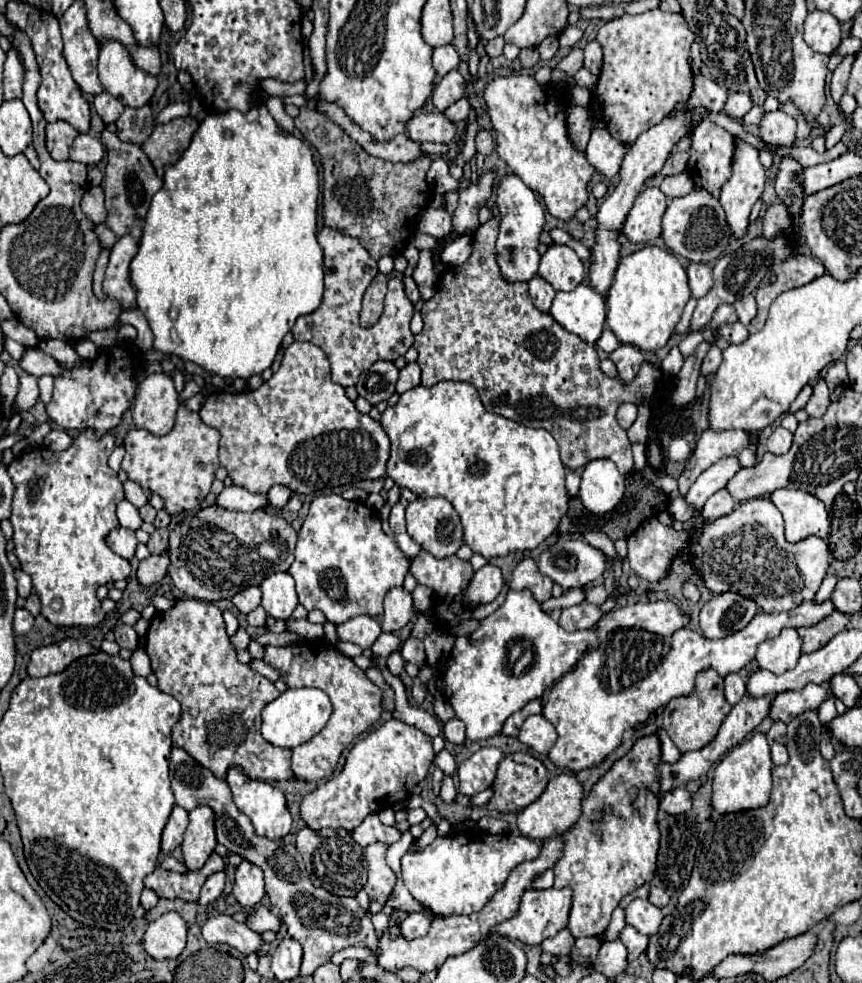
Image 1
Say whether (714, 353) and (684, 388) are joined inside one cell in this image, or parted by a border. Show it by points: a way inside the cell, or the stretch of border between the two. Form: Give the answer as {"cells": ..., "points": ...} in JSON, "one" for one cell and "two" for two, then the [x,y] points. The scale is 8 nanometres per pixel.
{"cells":"two","points":[[700,375],[703,360],[705,359],[705,356],[707,355],[707,352],[711,349],[712,345]]}

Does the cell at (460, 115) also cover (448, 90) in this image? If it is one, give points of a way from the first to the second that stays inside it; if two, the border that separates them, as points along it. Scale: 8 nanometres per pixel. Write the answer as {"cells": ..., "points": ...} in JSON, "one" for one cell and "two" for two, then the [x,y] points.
{"cells":"two","points":[[443,113],[451,104],[466,97]]}

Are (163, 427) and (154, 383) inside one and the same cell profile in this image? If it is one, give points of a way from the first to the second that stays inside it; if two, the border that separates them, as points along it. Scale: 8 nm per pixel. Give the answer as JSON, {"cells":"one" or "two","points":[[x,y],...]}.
{"cells":"one","points":[[148,399]]}

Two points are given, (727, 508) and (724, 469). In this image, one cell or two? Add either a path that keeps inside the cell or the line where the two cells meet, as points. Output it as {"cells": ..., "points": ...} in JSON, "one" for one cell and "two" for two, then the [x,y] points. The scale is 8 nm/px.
{"cells":"two","points":[[700,511],[703,509],[705,502],[715,492],[725,488]]}

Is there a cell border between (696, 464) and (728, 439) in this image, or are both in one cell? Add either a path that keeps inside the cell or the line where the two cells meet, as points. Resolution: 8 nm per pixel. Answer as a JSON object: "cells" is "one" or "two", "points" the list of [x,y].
{"cells":"one","points":[[713,452]]}

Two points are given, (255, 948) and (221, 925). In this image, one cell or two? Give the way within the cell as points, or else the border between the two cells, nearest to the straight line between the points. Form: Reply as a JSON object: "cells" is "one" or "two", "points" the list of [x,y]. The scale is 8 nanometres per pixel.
{"cells":"one","points":[[248,947]]}

